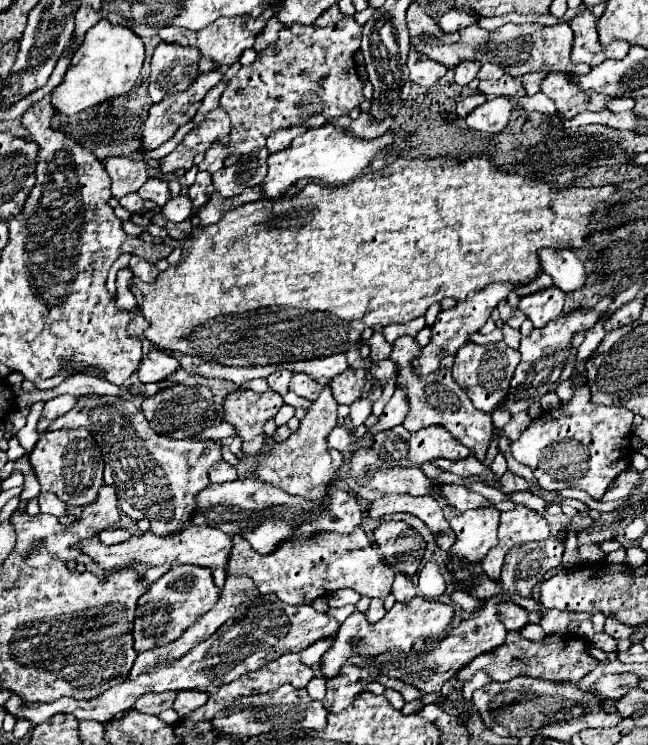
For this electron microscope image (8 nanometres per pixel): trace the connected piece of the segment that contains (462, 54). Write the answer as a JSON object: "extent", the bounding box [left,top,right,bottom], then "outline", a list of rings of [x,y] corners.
{"extent":[407,2,577,76],"outline":[[[413,2],[407,10],[407,24],[411,32],[411,44],[417,52],[423,52],[431,60],[445,64],[447,68],[455,68],[465,60],[479,62],[495,62],[511,76],[523,76],[527,72],[577,72],[575,64],[571,64],[571,46],[573,32],[567,22],[559,22],[553,26],[539,24],[505,24],[503,28],[489,32],[479,28],[477,24],[457,30],[453,34],[445,34],[439,24],[417,4]]]}

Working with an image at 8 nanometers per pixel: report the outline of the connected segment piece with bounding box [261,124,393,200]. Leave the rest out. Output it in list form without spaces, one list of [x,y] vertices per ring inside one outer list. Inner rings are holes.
[[[331,124],[311,128],[305,134],[297,136],[291,142],[289,148],[285,148],[281,152],[275,152],[275,154],[269,154],[269,172],[267,172],[265,180],[261,182],[263,196],[269,198],[269,200],[279,200],[301,178],[311,178],[311,180],[317,180],[317,182],[323,182],[323,184],[333,184],[333,186],[347,184],[347,182],[359,178],[361,172],[371,162],[371,158],[379,150],[391,146],[391,142],[393,142],[391,132],[387,132],[381,138],[375,138],[371,142],[365,142],[365,140],[353,138],[345,130],[335,128]]]

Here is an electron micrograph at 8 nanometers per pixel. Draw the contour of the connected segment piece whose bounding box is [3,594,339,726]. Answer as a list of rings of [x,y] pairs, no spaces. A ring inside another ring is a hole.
[[[275,594],[257,596],[255,600],[247,600],[247,604],[241,604],[237,608],[237,614],[229,618],[213,636],[197,644],[191,652],[187,652],[179,660],[165,660],[155,664],[155,668],[149,668],[147,672],[139,674],[135,680],[125,680],[113,688],[109,688],[105,694],[101,694],[95,700],[73,700],[73,698],[61,698],[53,704],[23,704],[23,700],[17,694],[11,694],[11,698],[5,702],[5,710],[13,714],[15,718],[29,720],[33,726],[49,720],[55,714],[73,714],[77,720],[95,720],[105,724],[109,718],[129,710],[135,700],[147,692],[181,692],[181,690],[199,690],[207,694],[215,694],[219,686],[229,684],[231,680],[237,680],[239,676],[253,672],[261,668],[267,660],[281,656],[285,652],[301,652],[313,642],[317,642],[323,636],[331,636],[339,630],[339,622],[333,620],[331,624],[309,624],[307,612],[299,612],[297,606],[285,606],[279,618],[279,598]]]

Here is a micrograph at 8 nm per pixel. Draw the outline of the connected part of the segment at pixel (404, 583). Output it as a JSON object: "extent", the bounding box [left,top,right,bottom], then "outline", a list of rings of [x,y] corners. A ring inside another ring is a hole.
{"extent":[393,574,417,602],"outline":[[[397,574],[395,582],[393,582],[393,596],[397,598],[397,602],[409,602],[411,598],[417,596],[415,584],[411,582],[409,576],[405,576],[405,574]]]}

